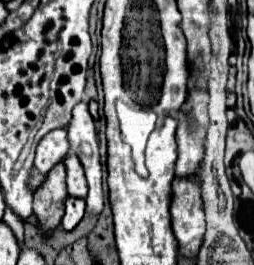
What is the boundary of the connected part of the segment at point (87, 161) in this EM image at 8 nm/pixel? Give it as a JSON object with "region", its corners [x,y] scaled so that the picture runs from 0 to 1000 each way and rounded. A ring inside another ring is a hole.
{"region":[[[311,385],[287,408],[287,445],[272,460],[272,543],[287,574],[311,589],[335,664],[350,687],[343,808],[382,815],[406,792],[406,717],[398,717],[398,611],[390,611],[390,543],[382,543],[382,483],[374,453],[350,430],[335,385]]]}

